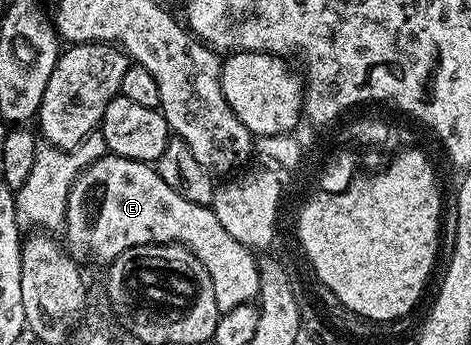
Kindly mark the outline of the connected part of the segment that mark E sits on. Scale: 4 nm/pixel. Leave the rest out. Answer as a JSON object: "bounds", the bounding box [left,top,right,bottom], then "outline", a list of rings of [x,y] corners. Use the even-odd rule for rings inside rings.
{"bounds":[65,152,260,315],"outline":[[[108,152],[86,166],[69,192],[66,230],[65,245],[72,255],[80,259],[100,258],[103,264],[134,246],[176,242],[193,252],[205,272],[209,272],[220,315],[254,303],[259,297],[260,259],[254,258],[253,250],[229,236],[211,206],[193,204],[193,200],[177,196],[177,192],[161,180],[154,165],[146,162]]]}

